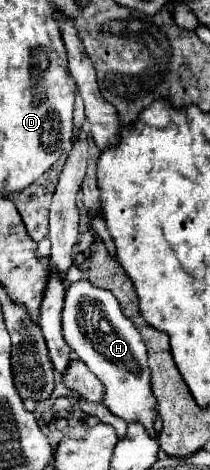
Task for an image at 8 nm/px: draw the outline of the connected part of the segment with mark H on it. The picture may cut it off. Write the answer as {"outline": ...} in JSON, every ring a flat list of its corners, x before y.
{"outline":[[88,280,70,284,62,310,62,328,72,352,106,386,104,404,110,408,110,412,124,418,126,422,138,420,144,424,144,428,152,428,156,416,156,398,152,396,150,388,146,346,136,326,122,314,114,294,90,284]]}

